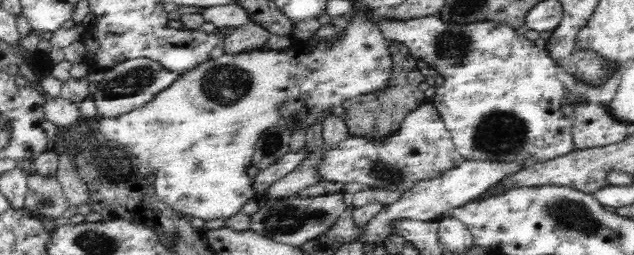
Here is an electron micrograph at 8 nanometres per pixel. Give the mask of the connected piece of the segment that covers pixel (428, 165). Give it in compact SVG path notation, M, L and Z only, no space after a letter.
M427 101L404 118L394 136L382 142L349 136L338 146L324 151L316 163L315 175L320 181L359 182L371 188L400 189L404 192L413 182L434 178L464 161L435 106Z

